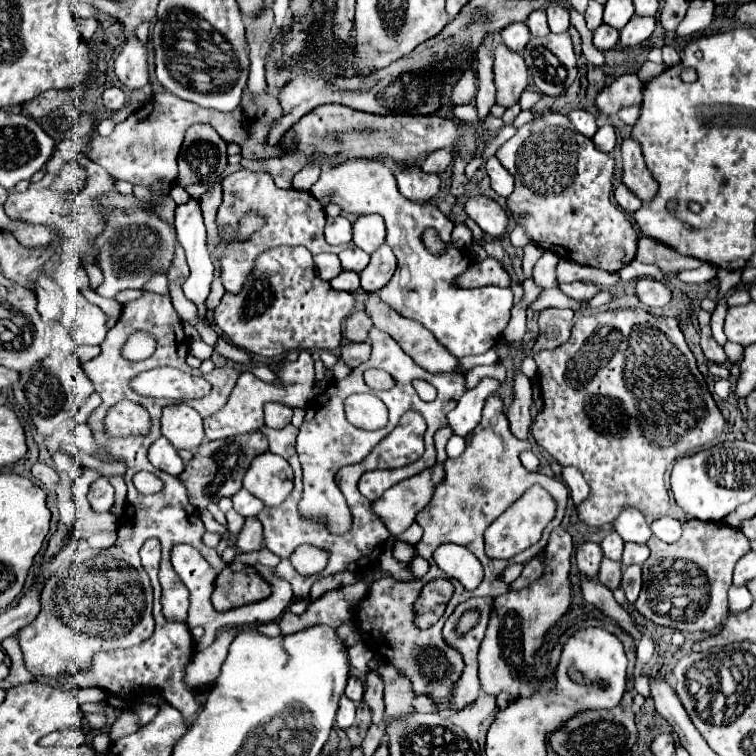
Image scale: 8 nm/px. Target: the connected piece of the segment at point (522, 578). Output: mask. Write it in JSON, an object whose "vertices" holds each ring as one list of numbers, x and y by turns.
{"vertices":[[531,559,531,561,525,565,525,569,523,569,523,573,519,575,519,579,513,581,513,591,527,587,527,585,533,583,535,579,539,579,541,573,543,573,543,565,541,565,541,561,539,561,539,559]]}

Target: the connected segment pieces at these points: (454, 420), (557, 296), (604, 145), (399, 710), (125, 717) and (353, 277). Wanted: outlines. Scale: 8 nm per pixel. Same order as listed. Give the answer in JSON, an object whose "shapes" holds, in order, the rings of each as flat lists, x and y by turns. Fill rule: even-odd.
{"shapes":[[[485,377,479,381,477,387,469,389,457,403,457,407,447,415,449,419,449,427,453,429,455,435,467,437,475,425,479,425,481,421,481,411,483,411,483,403,487,401,487,397,491,397,493,393,497,393,501,387,501,383,493,377]],[[543,289,539,293,539,297,529,305,531,311,543,311,547,307,571,307,573,311,577,311,581,307,581,301,575,301,567,295,563,295,559,289]],[[601,125,599,131,593,135,595,147,601,149,601,151,605,151,605,153,611,153,613,151,615,141,617,141,617,137,615,137,615,129,611,125]],[[379,665,381,679,385,683,385,715,391,717,405,717,413,713,413,691,411,683,399,675,395,667]],[[125,709,125,711,117,717,117,721,109,727,109,737,111,737,111,741,117,741,117,739,121,739,121,737,127,737,127,735,135,733,137,729,139,729,137,717,133,715,131,709]],[[343,271,329,283,331,283,331,287,335,287,335,291,349,291,349,293,359,291,359,275,353,271]]]}

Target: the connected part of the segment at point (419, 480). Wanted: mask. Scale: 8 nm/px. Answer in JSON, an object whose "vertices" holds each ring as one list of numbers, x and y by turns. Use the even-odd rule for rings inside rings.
{"vertices":[[435,463,427,471,397,483,373,503,373,515,383,519,391,535,407,531,415,523,415,515,431,503,431,495,435,493,439,479,443,479,443,463]]}

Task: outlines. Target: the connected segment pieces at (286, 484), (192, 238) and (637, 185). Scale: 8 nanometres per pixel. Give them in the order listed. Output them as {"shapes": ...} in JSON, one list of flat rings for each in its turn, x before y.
{"shapes":[[[265,451,251,461,243,487,259,497,265,507,277,507,293,489,293,469,281,455]],[[189,199,187,203,177,205,177,209,175,209,175,229,177,229,179,243,183,245,183,249,187,253,187,265,191,269,189,279,183,283,183,293,187,295,187,299,191,299,197,305,199,315,203,317,205,311,207,311,205,309,205,299,207,299,209,289,211,289,211,283,213,283,213,261,211,261,209,249,205,245,207,231,203,227,203,213,199,211,199,201,197,199]],[[625,139,621,143,623,157,623,185,633,191,641,201,649,201,657,193,657,183,645,167,641,147,633,139]]]}

